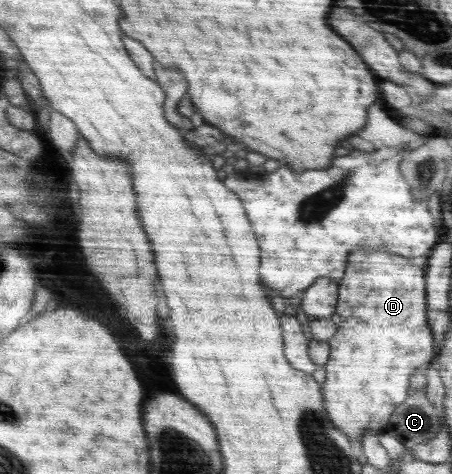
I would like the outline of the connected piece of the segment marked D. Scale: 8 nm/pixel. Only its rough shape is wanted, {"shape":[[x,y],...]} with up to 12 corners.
{"shape":[[357,249],[322,392],[351,440],[389,429],[435,350],[411,258]]}

